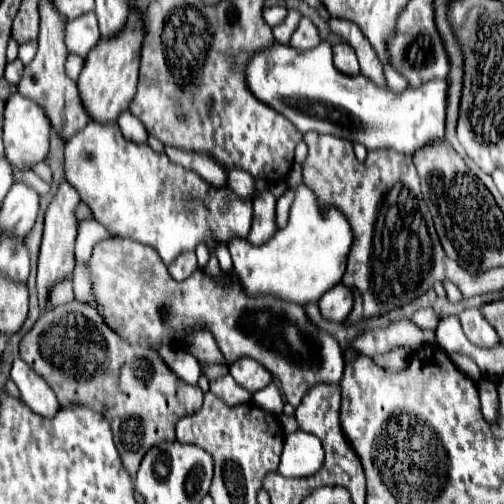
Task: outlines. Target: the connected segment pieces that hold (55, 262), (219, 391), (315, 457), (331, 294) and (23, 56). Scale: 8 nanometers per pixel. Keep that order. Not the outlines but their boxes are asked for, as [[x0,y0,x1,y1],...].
[[36,178,80,310],[210,382,252,404],[280,432,324,478],[320,284,352,322],[18,42,38,64]]

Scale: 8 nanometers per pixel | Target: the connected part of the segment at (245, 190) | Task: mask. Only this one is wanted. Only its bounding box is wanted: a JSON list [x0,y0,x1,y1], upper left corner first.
[228,168,256,200]

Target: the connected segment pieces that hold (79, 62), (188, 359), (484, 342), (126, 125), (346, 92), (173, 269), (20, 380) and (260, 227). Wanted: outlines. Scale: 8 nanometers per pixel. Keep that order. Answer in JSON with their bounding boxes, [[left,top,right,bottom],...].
[[66,54,84,80],[158,346,200,384],[460,308,500,348],[118,110,148,144],[246,42,446,154],[168,250,198,280],[10,360,60,414],[248,190,278,246]]

